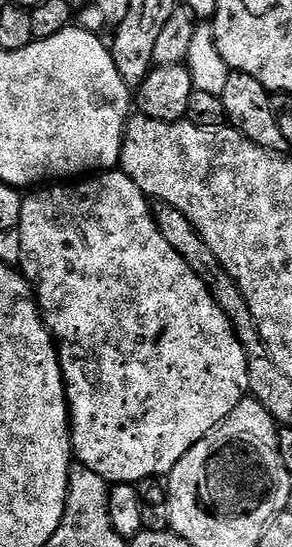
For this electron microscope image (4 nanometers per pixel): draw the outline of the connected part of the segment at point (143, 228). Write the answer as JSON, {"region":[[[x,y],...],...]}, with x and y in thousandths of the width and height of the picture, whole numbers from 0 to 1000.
{"region":[[[360,311],[257,333],[192,333],[175,340],[137,340],[82,360],[75,399],[62,419],[75,435],[75,472],[62,490],[106,519],[137,558],[151,594],[192,623],[192,644],[205,649],[205,675],[219,693],[219,718],[233,722],[233,764],[247,786],[247,823],[257,839],[295,850],[322,867],[387,885],[476,885],[483,878],[572,872],[589,854],[658,821],[733,779],[781,762],[788,750],[815,742],[853,722],[842,647],[829,625],[815,625],[808,605],[788,596],[774,574],[733,552],[719,530],[692,508],[555,435],[534,404],[521,400],[521,373],[493,349],[421,311]]]}

